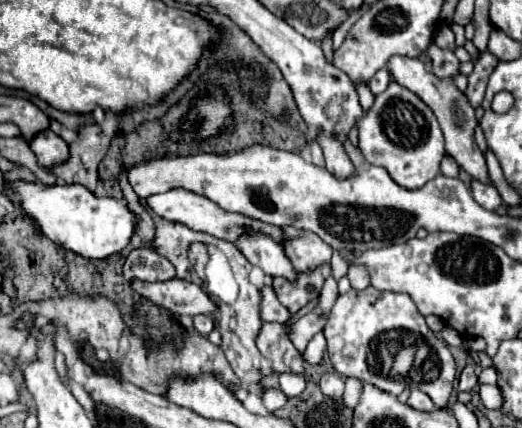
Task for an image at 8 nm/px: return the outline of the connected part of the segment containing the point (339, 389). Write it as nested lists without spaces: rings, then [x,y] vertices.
[[[324,373],[320,379],[320,389],[324,395],[338,399],[344,393],[344,377],[338,373]]]

